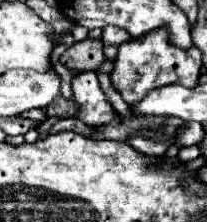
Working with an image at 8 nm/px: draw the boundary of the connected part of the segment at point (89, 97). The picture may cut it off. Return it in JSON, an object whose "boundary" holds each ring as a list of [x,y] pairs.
{"boundary":[[[81,72],[73,78],[73,98],[79,104],[79,120],[89,126],[105,126],[109,124],[117,112],[105,98],[97,74],[95,72]]]}

